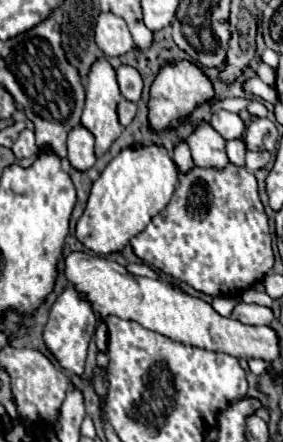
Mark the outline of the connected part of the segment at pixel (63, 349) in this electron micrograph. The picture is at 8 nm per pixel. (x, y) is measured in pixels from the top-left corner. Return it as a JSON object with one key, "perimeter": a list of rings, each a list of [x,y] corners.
{"perimeter":[[[70,286],[66,288],[54,302],[52,310],[50,310],[50,316],[48,316],[48,322],[44,326],[44,332],[42,332],[42,338],[44,338],[44,344],[46,348],[54,354],[54,358],[58,360],[58,364],[80,376],[84,372],[84,360],[86,360],[86,350],[88,350],[88,342],[96,330],[96,314],[90,306],[90,302],[82,300],[80,294]]]}

